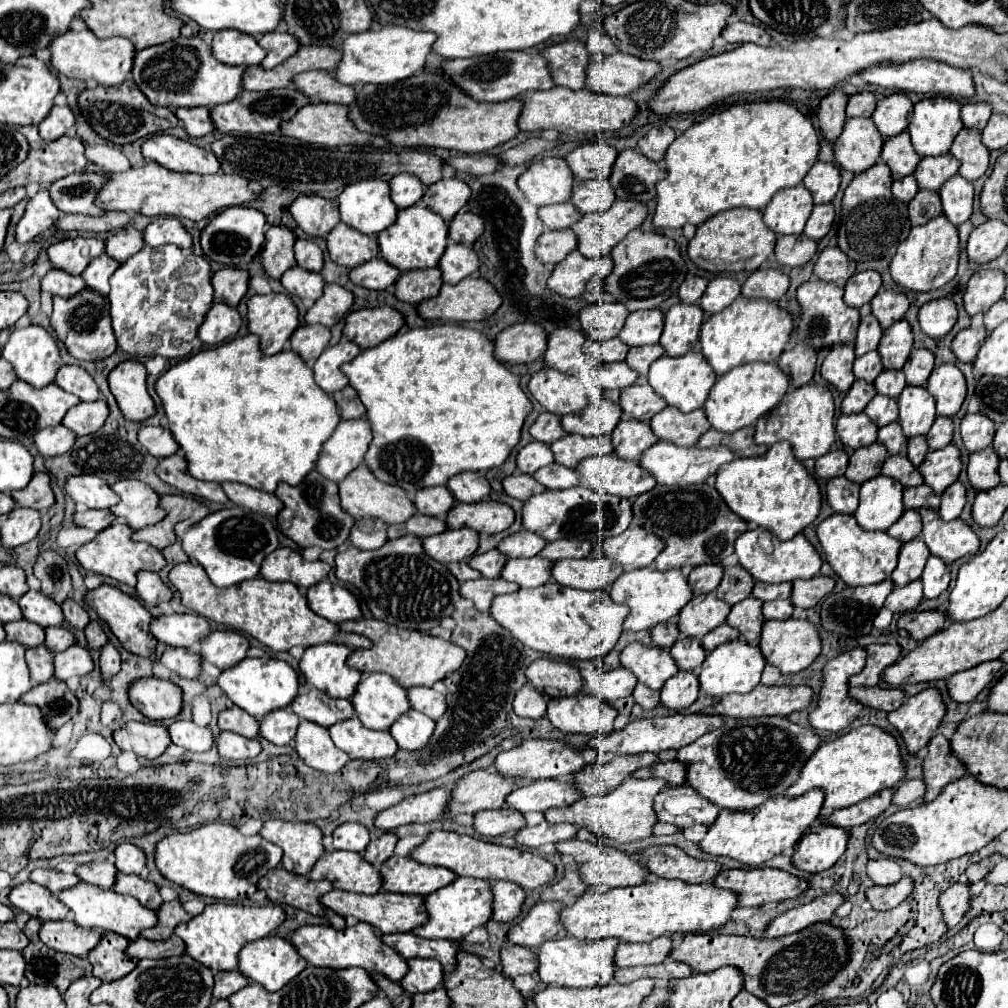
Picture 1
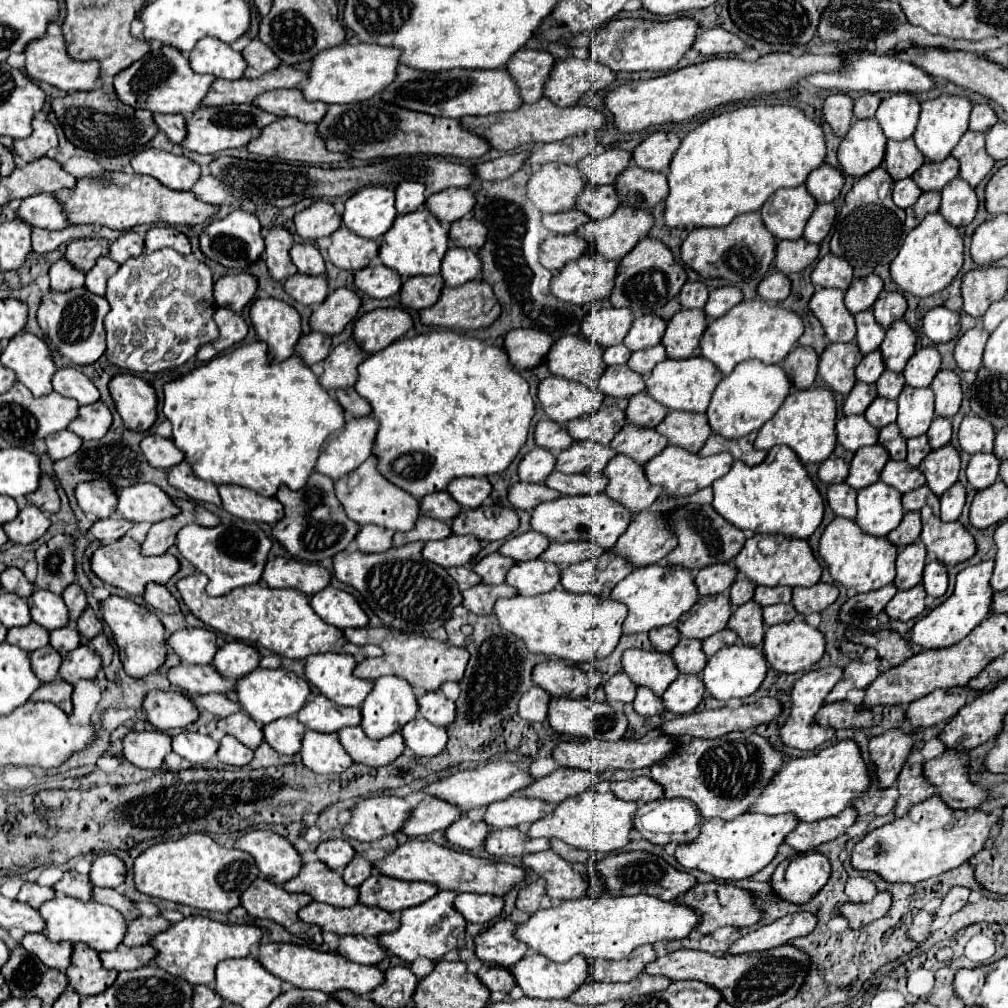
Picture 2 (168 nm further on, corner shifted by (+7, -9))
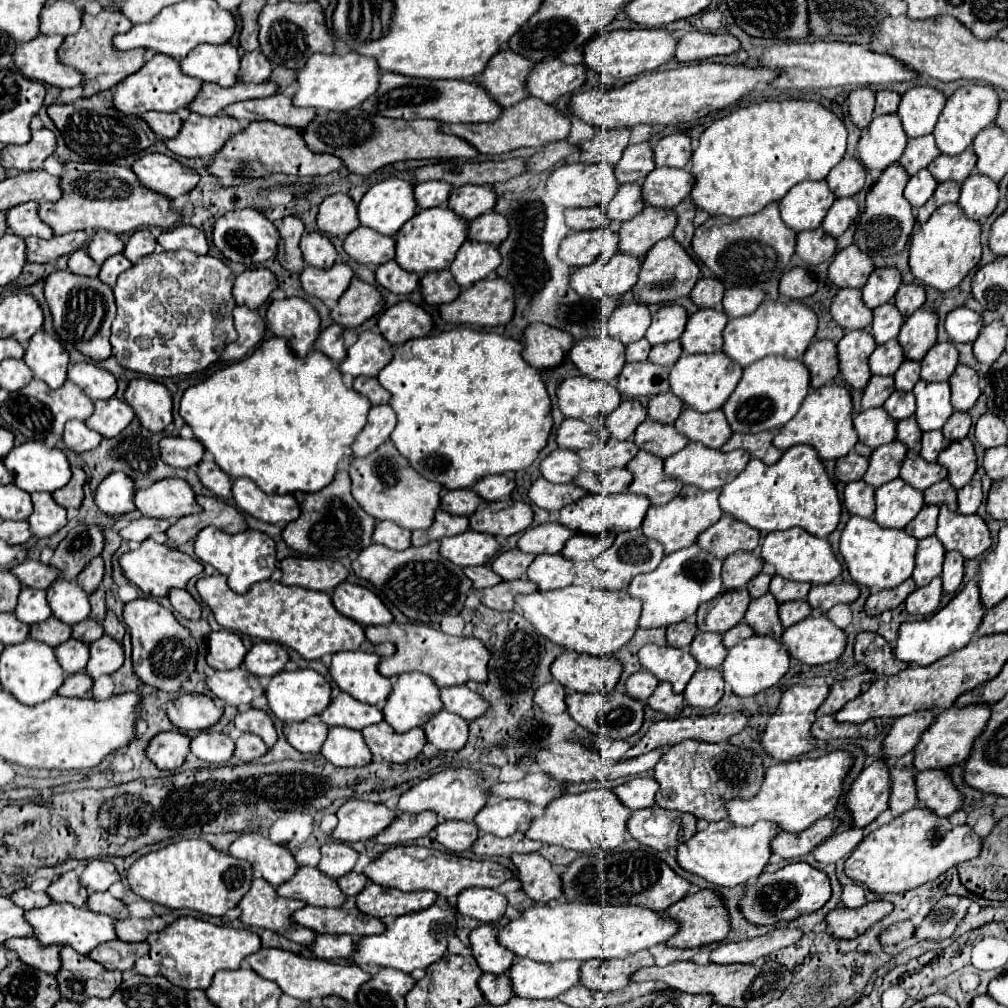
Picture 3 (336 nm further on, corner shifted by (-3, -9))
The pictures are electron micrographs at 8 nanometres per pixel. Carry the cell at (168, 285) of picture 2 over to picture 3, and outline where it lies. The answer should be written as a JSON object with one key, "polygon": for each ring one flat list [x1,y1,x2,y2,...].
{"polygon":[[190,250,160,252,140,258,134,266,118,276,114,286,118,314,112,322,112,354,120,366,148,374,148,376,180,376,200,372,218,360,216,348,236,340,232,326,232,310,236,306,232,298,232,272,214,256,198,256]]}

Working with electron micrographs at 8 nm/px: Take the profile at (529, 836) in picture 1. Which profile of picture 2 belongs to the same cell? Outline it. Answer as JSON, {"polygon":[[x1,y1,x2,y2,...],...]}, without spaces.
{"polygon":[[518,828,492,830,484,840,484,850,492,856,526,856,546,848,546,838,528,838]]}

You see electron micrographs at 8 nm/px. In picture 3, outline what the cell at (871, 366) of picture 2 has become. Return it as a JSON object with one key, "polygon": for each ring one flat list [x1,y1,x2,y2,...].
{"polygon":[[890,340,882,346,876,346,876,350,870,356,870,370,872,374,878,376,892,376,902,362,904,362,904,354,898,340]]}

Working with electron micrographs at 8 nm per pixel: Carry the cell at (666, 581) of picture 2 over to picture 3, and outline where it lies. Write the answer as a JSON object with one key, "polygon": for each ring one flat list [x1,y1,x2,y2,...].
{"polygon":[[694,544,690,548,682,548,678,552,668,554,656,570,636,576,630,582,628,592,632,594,632,598,642,600,642,616,638,622,640,628,670,626,674,622,684,622,694,616,700,604,716,598,722,592,720,568,722,560,710,556]]}

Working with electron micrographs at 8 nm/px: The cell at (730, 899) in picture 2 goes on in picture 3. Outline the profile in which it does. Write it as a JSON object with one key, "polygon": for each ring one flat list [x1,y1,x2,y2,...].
{"polygon":[[698,890,694,894,688,894,680,902,676,902,668,910,664,910,664,916,670,916,676,922,680,922,680,930,668,940,668,944,676,946,676,948,698,948,702,944,722,942,730,932,728,908,724,904,722,894,718,894,714,890]]}

